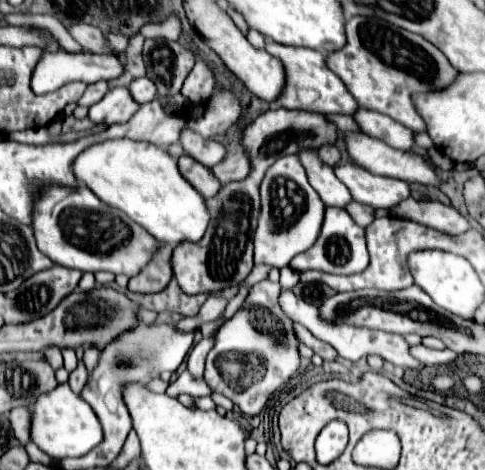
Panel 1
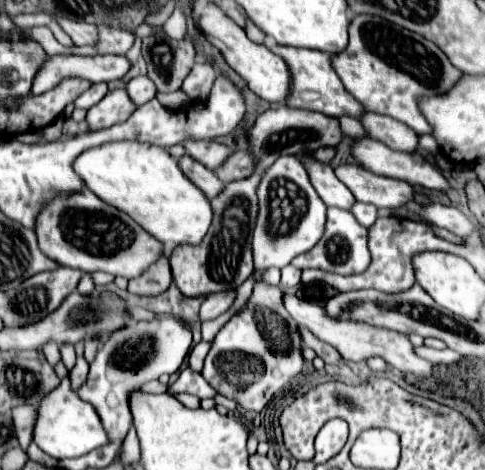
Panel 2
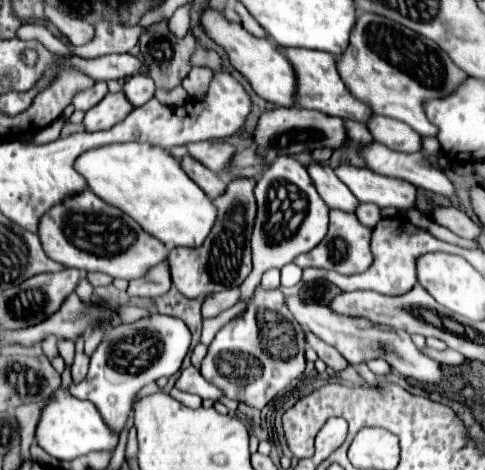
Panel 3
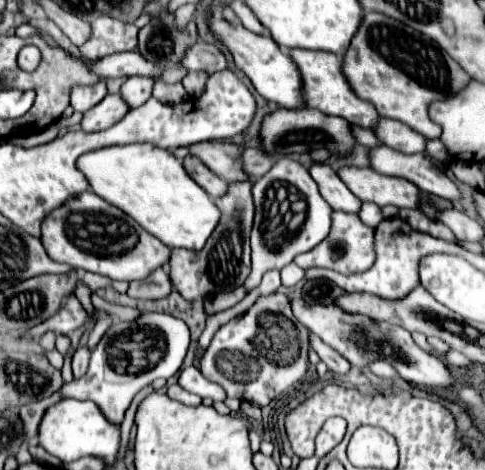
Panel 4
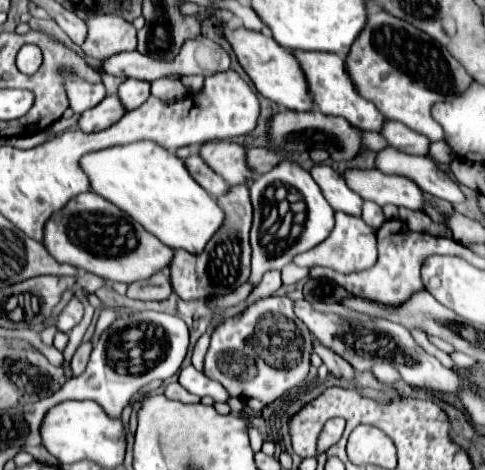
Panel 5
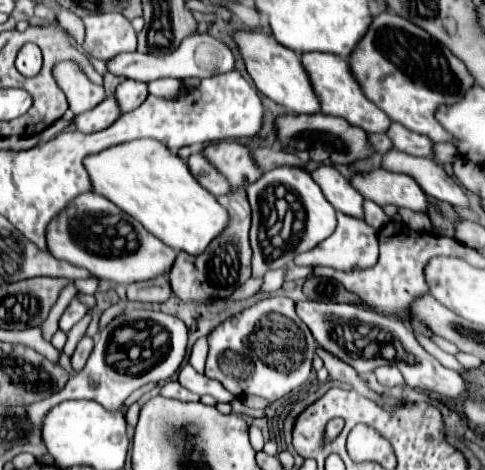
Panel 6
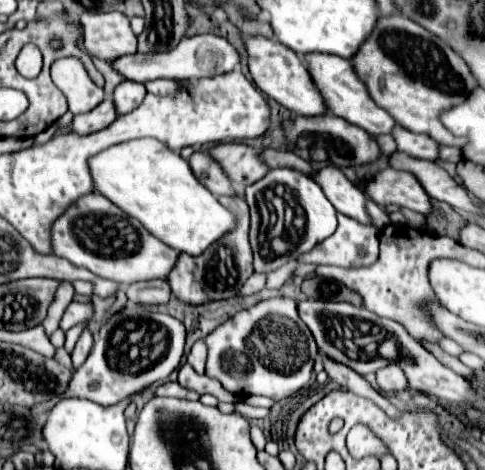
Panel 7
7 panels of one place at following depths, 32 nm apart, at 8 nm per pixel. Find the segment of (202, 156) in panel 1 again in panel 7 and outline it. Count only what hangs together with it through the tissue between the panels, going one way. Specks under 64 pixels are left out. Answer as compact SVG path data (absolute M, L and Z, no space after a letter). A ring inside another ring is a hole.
M240 142L216 144L208 154L224 168L224 174L232 180L236 192L242 192L268 172L268 166L260 160L258 152Z

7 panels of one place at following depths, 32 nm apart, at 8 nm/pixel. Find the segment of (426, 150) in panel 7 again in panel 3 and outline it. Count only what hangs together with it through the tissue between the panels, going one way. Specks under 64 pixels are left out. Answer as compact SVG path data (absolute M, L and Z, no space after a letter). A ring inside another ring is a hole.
M372 114L372 118L368 118L366 128L370 130L370 134L376 142L382 142L392 150L420 152L420 148L422 148L422 144L420 144L422 138L412 128L408 128L408 124L398 122L394 118Z

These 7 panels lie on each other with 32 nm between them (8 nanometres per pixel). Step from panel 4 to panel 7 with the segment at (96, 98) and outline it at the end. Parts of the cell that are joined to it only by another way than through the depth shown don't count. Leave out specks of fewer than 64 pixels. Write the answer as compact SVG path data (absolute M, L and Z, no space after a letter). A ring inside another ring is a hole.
M62 58L52 64L52 80L64 92L70 112L82 114L104 100L104 90L96 86L76 58Z

